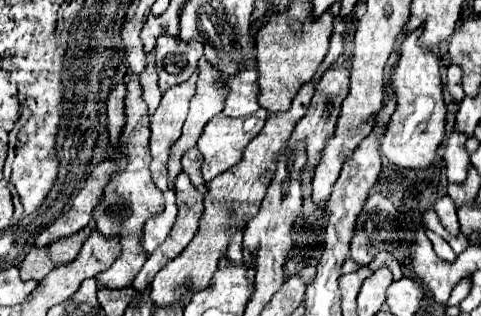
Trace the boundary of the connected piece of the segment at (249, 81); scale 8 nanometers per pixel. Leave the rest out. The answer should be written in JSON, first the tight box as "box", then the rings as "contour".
{"box":[221,68,260,116],"contour":[[[248,68],[242,70],[234,76],[221,79],[225,85],[228,96],[225,100],[225,106],[222,111],[224,116],[248,116],[254,114],[260,106],[256,102],[258,96],[258,86],[256,86],[256,70]]]}

